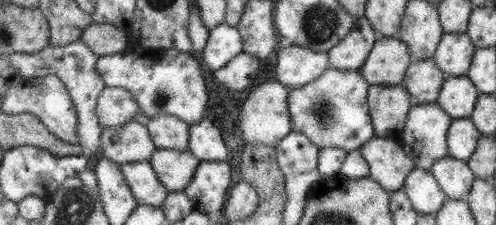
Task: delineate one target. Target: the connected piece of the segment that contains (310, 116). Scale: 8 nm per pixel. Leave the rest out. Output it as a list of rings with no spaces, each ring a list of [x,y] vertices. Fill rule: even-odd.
[[[327,68],[314,82],[288,94],[292,132],[305,135],[318,148],[342,147],[347,152],[361,148],[376,136],[368,107],[368,87],[358,70]]]

